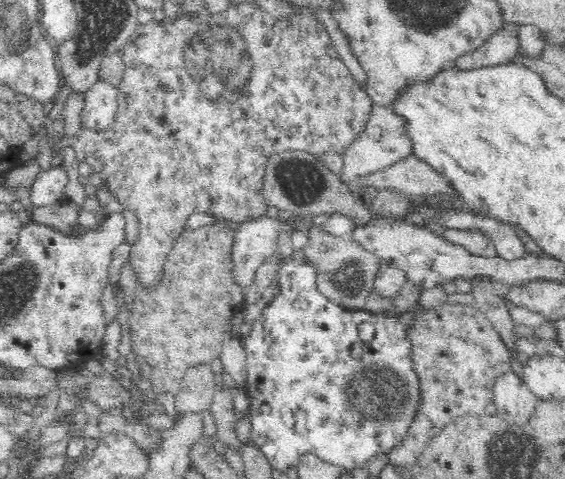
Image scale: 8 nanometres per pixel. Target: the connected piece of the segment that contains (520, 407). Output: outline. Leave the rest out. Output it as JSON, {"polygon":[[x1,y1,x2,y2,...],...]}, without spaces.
{"polygon":[[510,368,494,378,491,401,497,406,498,416,508,420,508,423,522,425,532,416,538,397]]}

